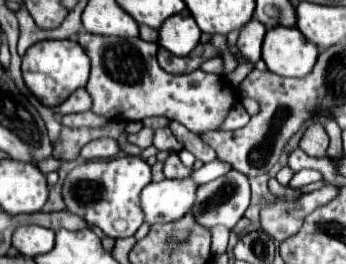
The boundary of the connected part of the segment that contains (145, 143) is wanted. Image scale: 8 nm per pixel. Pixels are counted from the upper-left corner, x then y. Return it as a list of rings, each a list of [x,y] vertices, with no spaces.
[[[142,128],[138,134],[130,134],[128,142],[136,144],[140,148],[148,148],[148,146],[152,146],[152,136],[154,136],[152,128]]]

